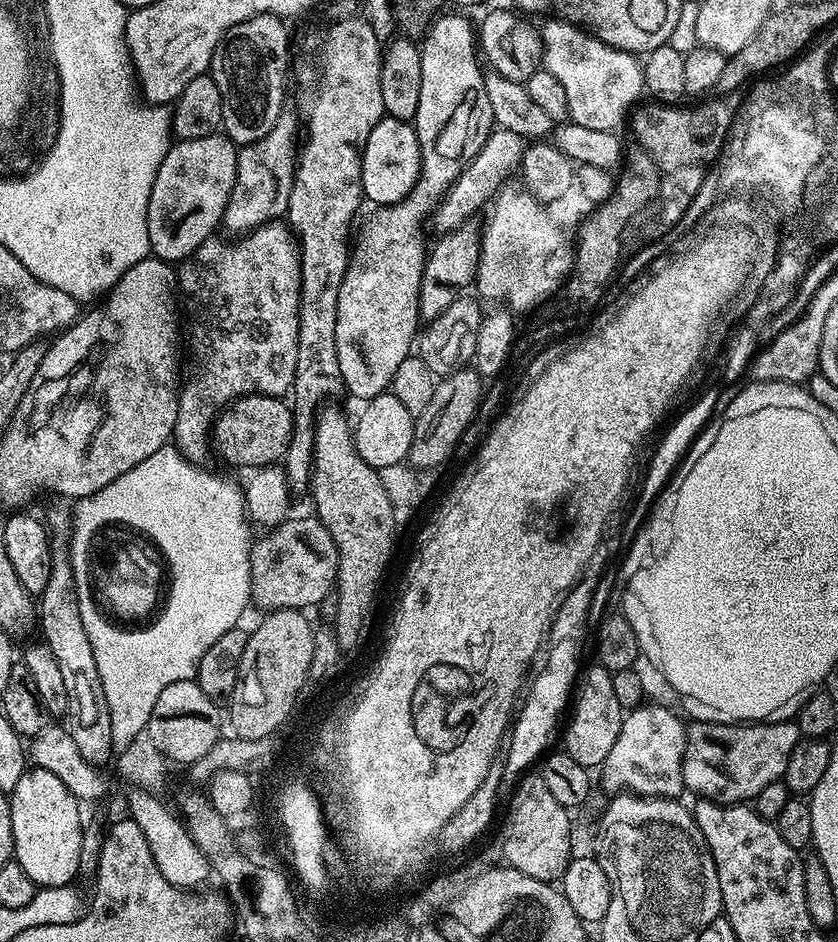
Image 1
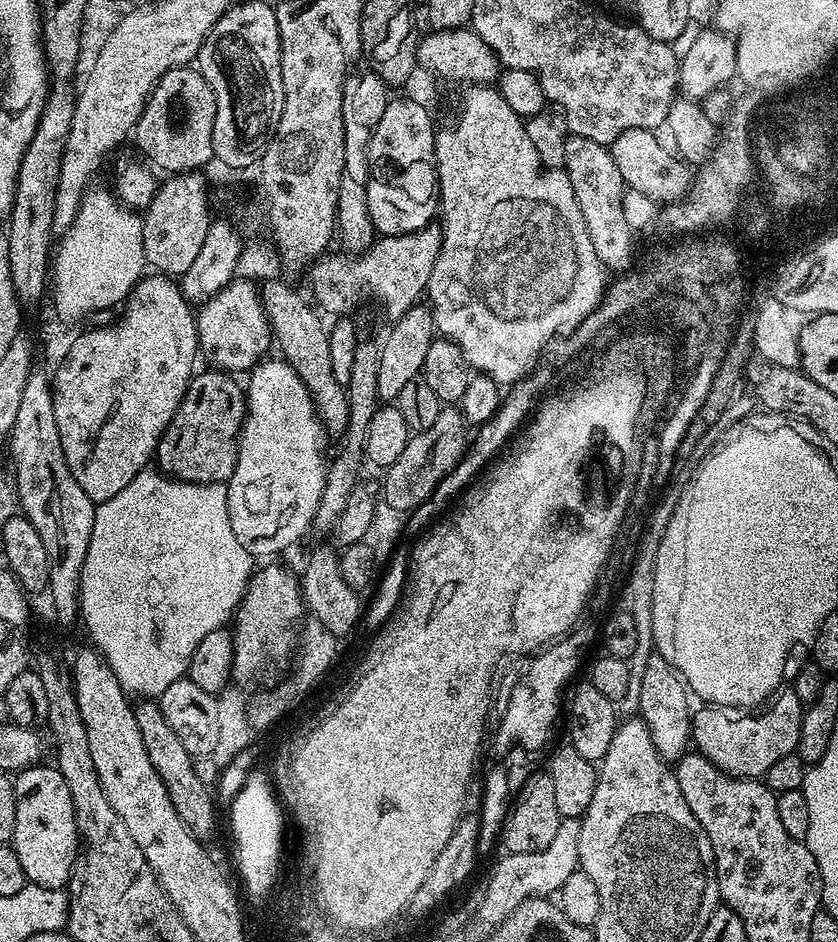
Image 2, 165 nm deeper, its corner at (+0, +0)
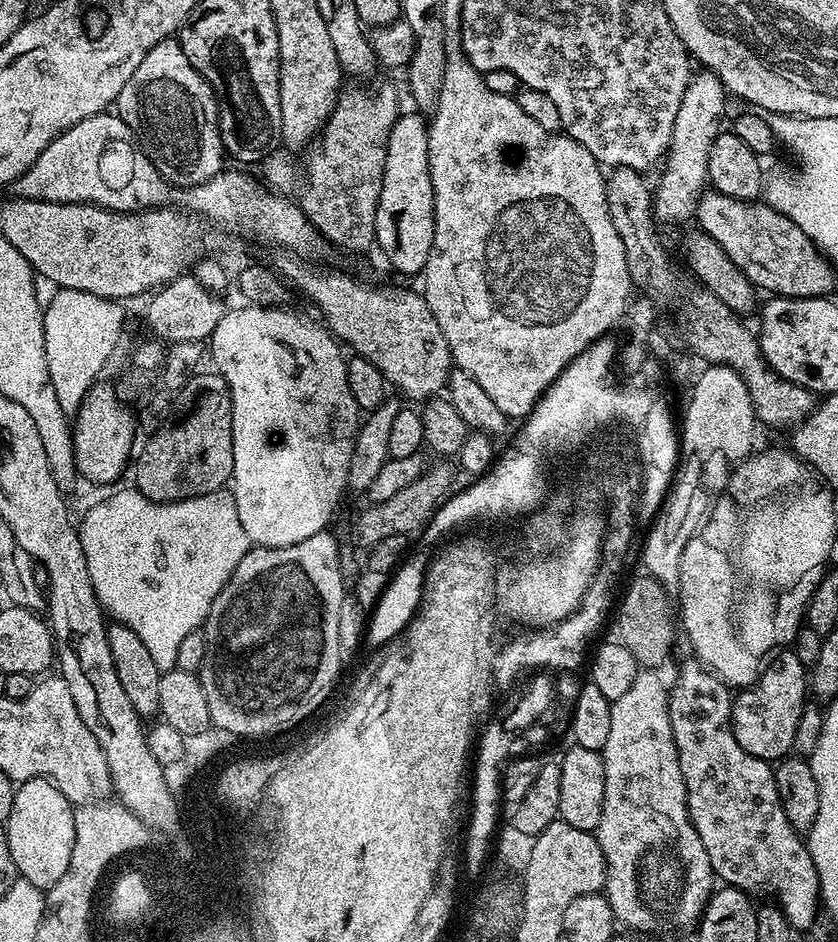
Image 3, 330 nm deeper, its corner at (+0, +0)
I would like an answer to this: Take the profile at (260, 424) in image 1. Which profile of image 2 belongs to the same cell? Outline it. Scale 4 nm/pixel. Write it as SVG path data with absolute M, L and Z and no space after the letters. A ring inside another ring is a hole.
M223 370L212 372L197 371L189 382L185 396L177 408L177 412L170 418L161 440L155 450L154 460L159 471L177 480L185 480L191 484L224 484L234 474L236 455L240 445L240 428L244 425L244 415L248 412L248 402L245 389L235 375Z

